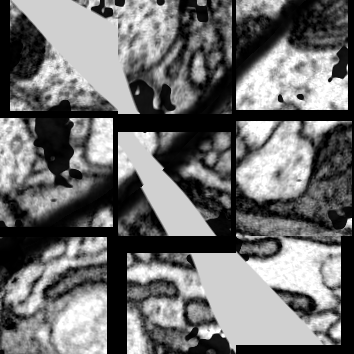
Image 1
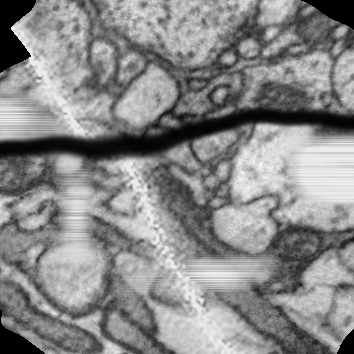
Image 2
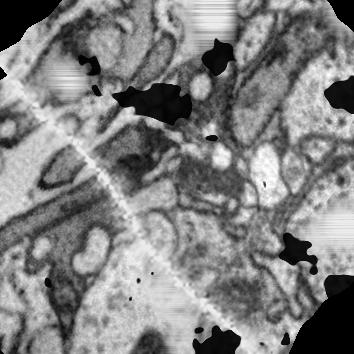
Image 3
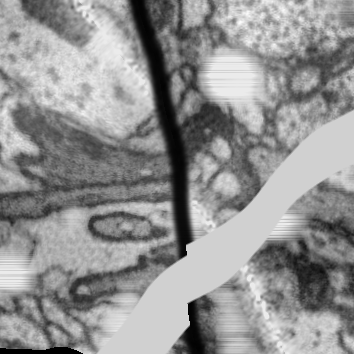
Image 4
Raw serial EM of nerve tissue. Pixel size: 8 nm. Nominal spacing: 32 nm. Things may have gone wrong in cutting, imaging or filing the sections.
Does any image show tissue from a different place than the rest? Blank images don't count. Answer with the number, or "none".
none

